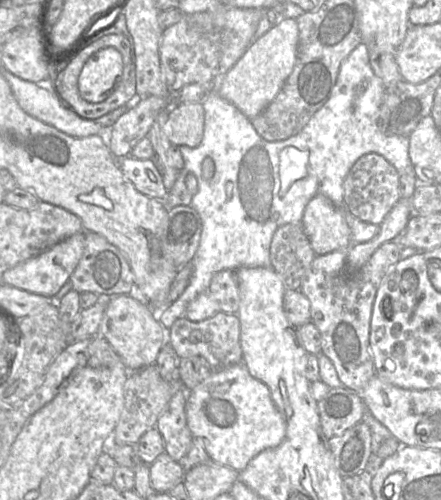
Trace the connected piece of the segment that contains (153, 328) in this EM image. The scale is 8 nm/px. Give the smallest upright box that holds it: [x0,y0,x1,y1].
[99,295,167,370]

